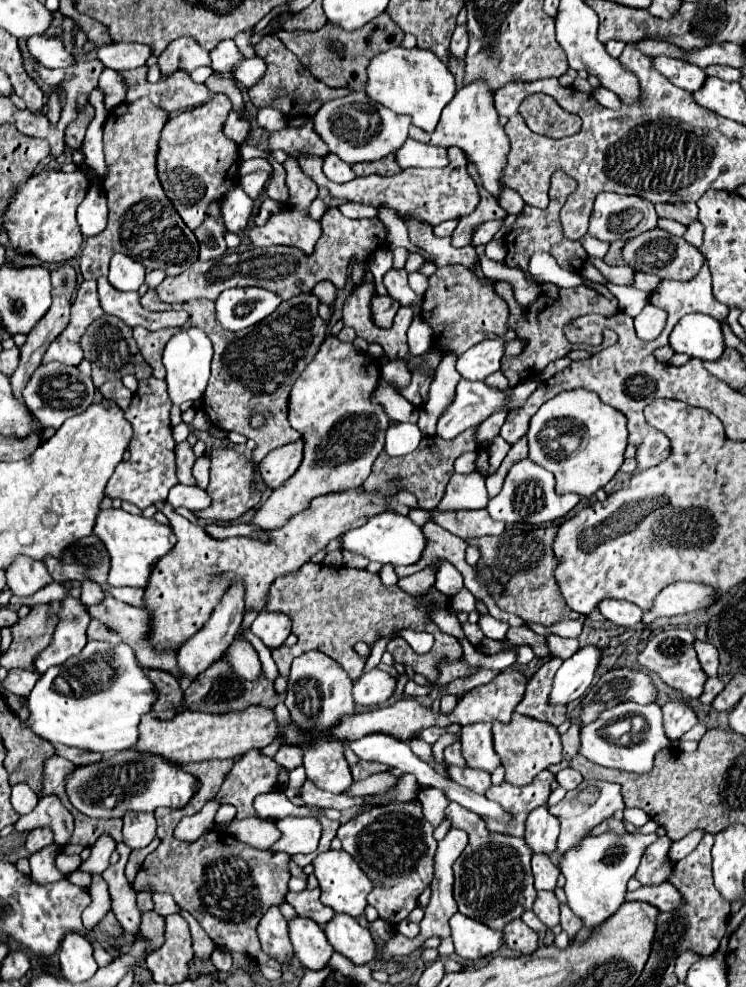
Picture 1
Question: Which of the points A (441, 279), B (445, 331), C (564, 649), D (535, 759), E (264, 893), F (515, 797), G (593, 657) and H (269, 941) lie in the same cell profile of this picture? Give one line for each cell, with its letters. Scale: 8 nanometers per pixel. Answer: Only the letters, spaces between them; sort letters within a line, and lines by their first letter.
A B
C
D
E
F
G
H

